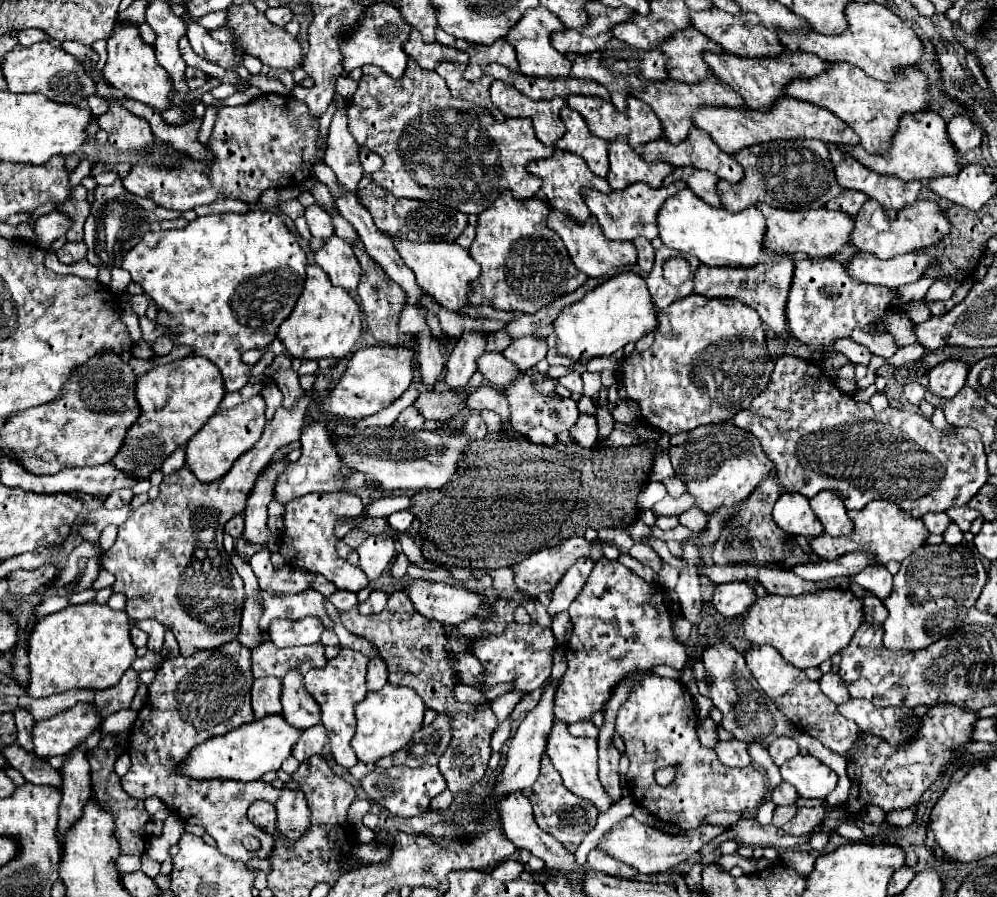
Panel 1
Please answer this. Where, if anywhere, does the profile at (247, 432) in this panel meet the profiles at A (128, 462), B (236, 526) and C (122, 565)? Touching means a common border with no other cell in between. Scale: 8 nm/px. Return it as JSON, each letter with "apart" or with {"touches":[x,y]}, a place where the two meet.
{"A":{"touches":[200,427]},"B":"apart","C":{"touches":[231,466]}}

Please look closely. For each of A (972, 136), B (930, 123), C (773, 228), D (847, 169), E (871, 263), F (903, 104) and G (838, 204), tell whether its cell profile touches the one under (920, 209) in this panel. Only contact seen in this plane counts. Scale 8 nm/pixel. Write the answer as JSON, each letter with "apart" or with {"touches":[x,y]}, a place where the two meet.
{"A":"apart","B":"apart","C":{"touches":[851,230]},"D":{"touches":[882,209]},"E":{"touches":[887,258]},"F":"apart","G":{"touches":[860,207]}}

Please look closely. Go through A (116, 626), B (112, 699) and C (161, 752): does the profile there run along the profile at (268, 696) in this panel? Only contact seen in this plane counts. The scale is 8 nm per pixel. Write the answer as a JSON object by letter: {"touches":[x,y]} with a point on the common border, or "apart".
{"A":"apart","B":"apart","C":{"touches":[250,699]}}

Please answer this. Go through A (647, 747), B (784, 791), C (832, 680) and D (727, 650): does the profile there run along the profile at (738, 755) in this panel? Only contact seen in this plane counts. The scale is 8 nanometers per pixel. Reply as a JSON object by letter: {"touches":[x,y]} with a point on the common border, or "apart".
{"A":{"touches":[727,764]},"B":"apart","C":"apart","D":{"touches":[741,740]}}

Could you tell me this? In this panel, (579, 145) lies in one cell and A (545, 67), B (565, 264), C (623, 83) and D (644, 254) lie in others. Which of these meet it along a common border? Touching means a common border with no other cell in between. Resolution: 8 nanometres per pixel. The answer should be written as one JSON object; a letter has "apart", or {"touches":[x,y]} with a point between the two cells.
{"A":"apart","B":"apart","C":"apart","D":"apart"}

